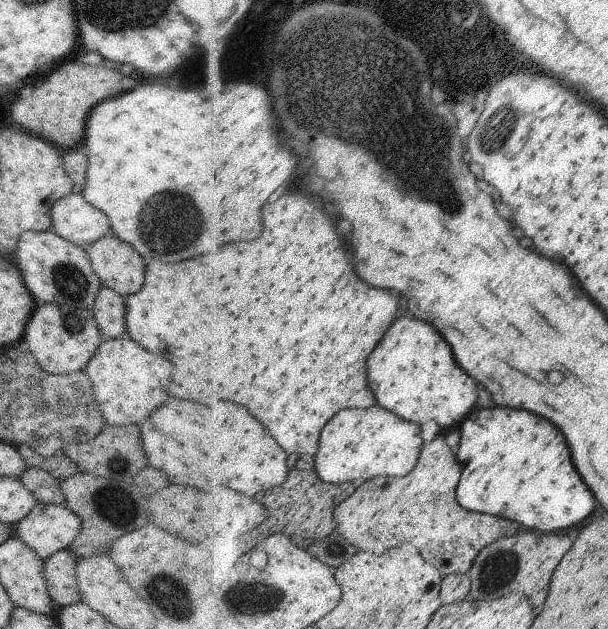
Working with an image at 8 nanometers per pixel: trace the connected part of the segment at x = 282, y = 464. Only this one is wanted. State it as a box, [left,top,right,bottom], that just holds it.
[140,400,290,498]

